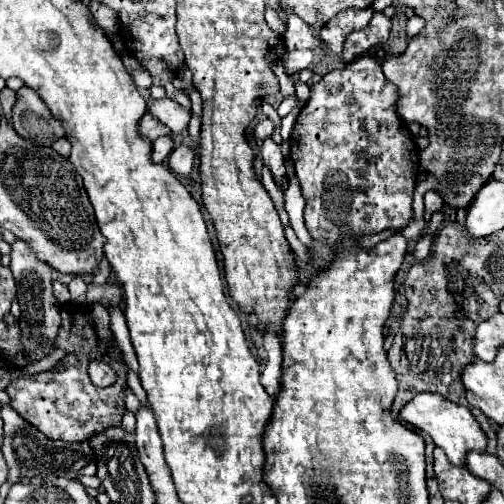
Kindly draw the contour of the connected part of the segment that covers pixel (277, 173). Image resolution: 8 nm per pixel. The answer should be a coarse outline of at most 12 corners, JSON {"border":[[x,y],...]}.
{"border":[[265,140],[261,158],[275,184],[285,184],[285,164],[281,148]]}

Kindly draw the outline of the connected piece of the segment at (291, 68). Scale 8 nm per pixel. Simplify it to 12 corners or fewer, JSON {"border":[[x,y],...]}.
{"border":[[291,50],[283,60],[287,74],[299,74],[313,62],[311,50]]}

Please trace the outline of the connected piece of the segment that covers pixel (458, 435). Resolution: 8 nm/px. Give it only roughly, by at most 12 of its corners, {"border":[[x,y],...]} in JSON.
{"border":[[417,394],[401,418],[427,432],[455,466],[487,436],[471,410]]}

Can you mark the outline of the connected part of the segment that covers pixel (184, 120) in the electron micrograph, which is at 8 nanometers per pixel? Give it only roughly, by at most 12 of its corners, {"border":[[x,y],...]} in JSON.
{"border":[[169,98],[149,100],[147,112],[173,134],[187,130],[191,112]]}

